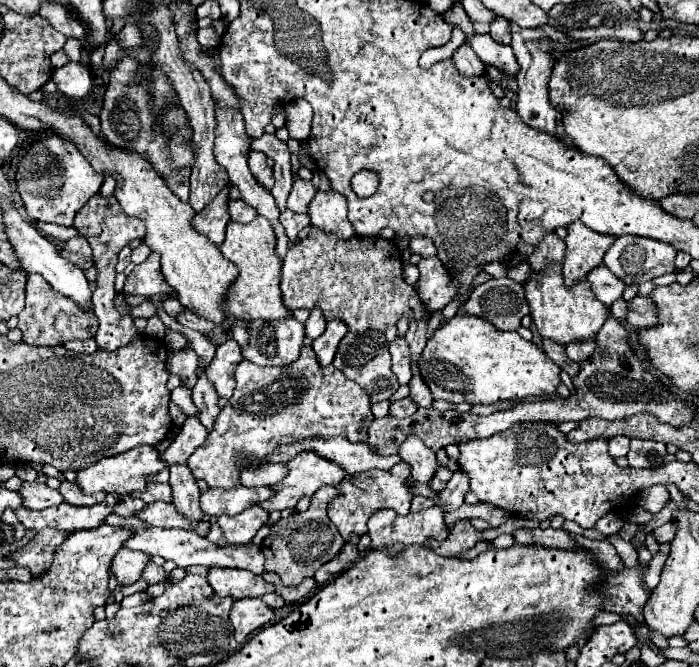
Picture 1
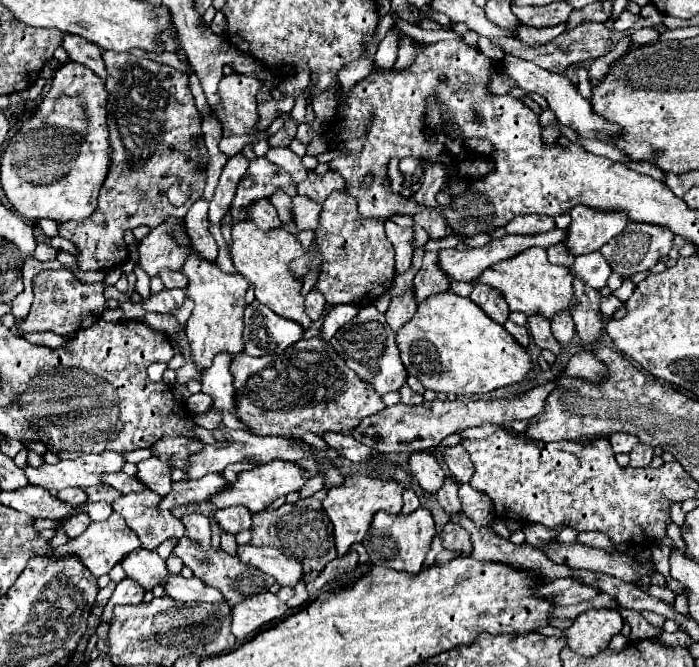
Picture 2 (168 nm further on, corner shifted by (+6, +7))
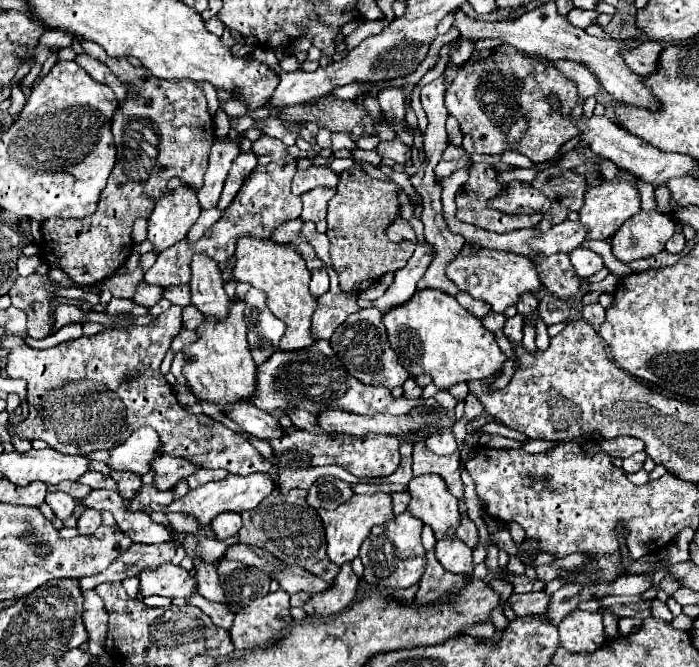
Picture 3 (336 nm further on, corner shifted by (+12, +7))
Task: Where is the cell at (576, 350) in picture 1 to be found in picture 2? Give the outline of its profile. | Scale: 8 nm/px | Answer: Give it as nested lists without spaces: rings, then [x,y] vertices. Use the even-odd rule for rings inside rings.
[[[558,311],[550,319],[550,323],[552,323],[552,333],[560,343],[564,343],[564,345],[572,343],[574,335],[576,335],[576,329],[574,329],[574,321],[572,321],[568,311]]]

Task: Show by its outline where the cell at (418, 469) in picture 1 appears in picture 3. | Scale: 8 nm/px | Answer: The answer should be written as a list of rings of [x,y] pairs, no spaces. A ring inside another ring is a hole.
[[[426,473],[420,477],[412,477],[412,481],[408,483],[408,493],[412,497],[408,511],[430,525],[436,539],[454,535],[460,519],[458,501],[448,491],[448,485],[440,475]]]

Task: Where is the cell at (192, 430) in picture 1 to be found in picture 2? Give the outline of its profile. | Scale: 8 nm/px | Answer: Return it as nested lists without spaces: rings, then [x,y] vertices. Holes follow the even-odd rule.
[[[150,457],[150,459],[144,459],[136,465],[136,479],[142,481],[150,491],[158,493],[158,495],[166,495],[170,493],[170,485],[172,485],[172,479],[170,479],[170,465],[158,461],[156,457]]]

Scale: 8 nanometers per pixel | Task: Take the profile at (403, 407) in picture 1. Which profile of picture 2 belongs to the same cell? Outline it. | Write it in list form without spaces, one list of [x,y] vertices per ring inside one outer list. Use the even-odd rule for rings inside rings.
[[[402,385],[402,389],[400,389],[400,397],[402,397],[402,403],[406,403],[406,405],[418,405],[418,403],[424,401],[424,397],[418,395],[418,393],[414,393],[408,385]]]

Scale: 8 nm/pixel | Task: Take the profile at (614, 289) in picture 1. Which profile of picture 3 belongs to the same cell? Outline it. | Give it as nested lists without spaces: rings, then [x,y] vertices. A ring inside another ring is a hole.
[[[574,249],[570,253],[570,261],[572,261],[580,279],[588,279],[594,273],[598,273],[600,269],[604,269],[602,257],[590,249]]]

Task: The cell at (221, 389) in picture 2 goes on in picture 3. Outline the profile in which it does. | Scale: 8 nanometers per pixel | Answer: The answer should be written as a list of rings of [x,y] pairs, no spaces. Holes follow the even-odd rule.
[[[238,401],[236,405],[232,405],[232,409],[228,409],[226,413],[236,425],[240,425],[244,431],[252,433],[258,439],[274,439],[274,437],[282,437],[282,427],[280,423],[268,415],[262,413],[260,409],[256,409],[250,401]]]

